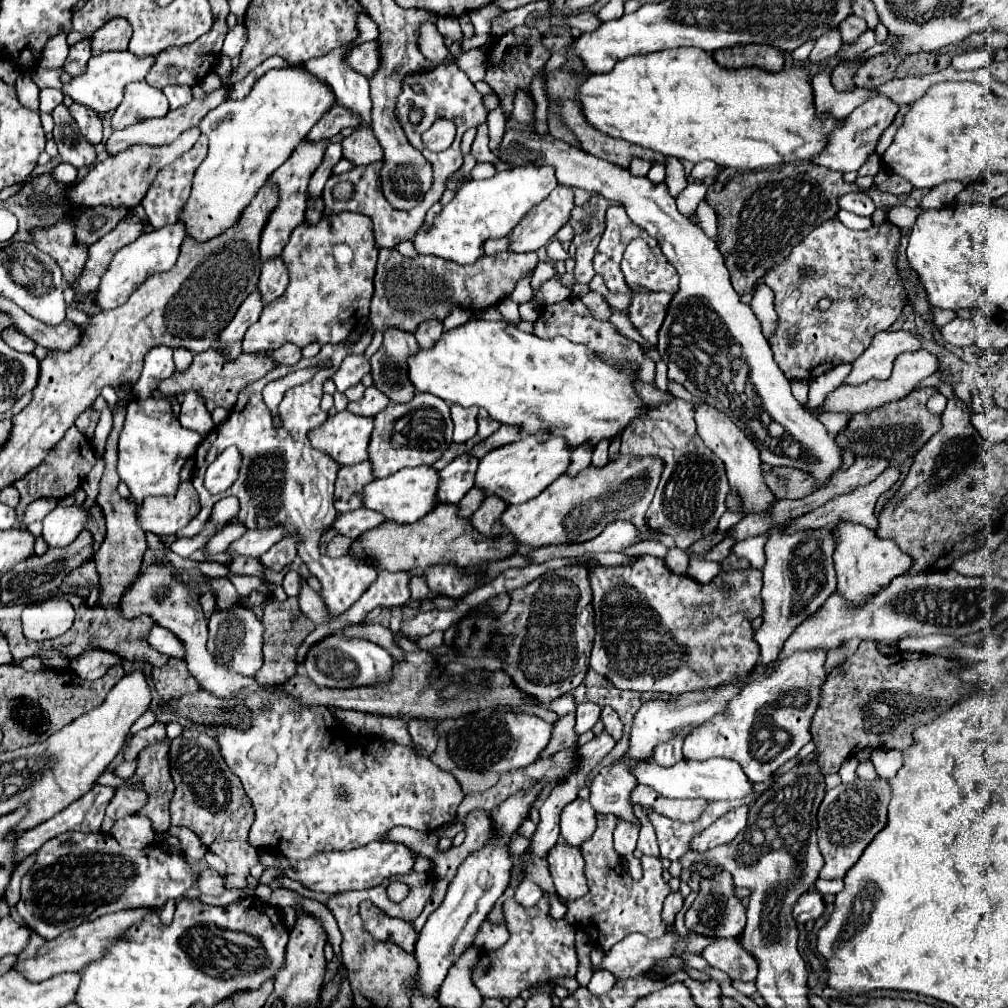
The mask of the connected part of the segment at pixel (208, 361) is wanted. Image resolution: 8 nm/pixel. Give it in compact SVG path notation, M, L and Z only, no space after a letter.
M208 349L202 353L194 355L192 365L186 371L176 371L172 377L162 381L162 393L166 395L176 395L180 391L198 391L200 395L204 395L206 399L206 407L212 412L216 407L224 407L224 409L232 409L238 393L248 387L250 383L262 379L268 371L272 371L278 363L266 355L266 353L242 353L236 359L230 359L228 355L222 355L222 351L216 349Z

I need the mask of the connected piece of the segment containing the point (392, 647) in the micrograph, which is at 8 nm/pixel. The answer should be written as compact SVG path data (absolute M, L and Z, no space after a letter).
M362 623L362 625L348 625L340 633L346 635L346 637L362 637L362 639L368 639L368 641L372 641L372 643L382 645L384 649L388 649L394 659L398 659L398 661L404 659L404 653L394 643L392 631L388 627L382 627L378 623Z

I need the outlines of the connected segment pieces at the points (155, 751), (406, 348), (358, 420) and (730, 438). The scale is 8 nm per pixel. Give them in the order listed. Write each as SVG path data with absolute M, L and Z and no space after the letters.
M164 739L162 743L146 747L138 755L138 769L136 777L132 777L132 783L142 781L146 793L150 795L148 805L140 811L142 815L150 817L154 829L166 831L170 829L170 801L174 795L174 783L170 777L170 739Z
M398 327L384 331L384 343L370 359L374 385L390 397L392 403L408 403L414 397L414 387L408 381L406 355L418 351L418 341L412 333Z
M340 411L318 431L310 433L314 447L332 455L340 465L356 465L368 459L368 445L374 429L374 417Z
M708 403L694 405L694 421L696 421L698 435L704 439L704 443L724 461L730 487L734 487L740 493L744 509L754 511L754 513L766 511L770 507L770 503L774 501L774 495L764 485L764 479L760 473L762 461L760 461L760 455L758 455L758 449L754 447L754 443L750 439L746 439L746 435L742 435L742 431L738 431L738 427L724 413L720 413L716 407L712 407Z

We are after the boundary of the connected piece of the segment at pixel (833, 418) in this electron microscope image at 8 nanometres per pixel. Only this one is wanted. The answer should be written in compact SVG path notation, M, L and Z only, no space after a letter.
M822 413L822 415L818 415L818 421L824 423L824 427L828 429L830 435L836 435L842 427L846 427L846 419L850 419L850 415L846 415L846 413Z

